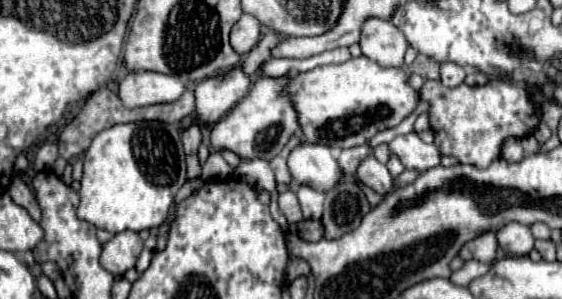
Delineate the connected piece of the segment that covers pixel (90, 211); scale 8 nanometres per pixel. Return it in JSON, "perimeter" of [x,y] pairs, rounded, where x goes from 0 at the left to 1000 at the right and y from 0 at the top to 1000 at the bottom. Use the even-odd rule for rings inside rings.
{"perimeter":[[[249,405],[178,438],[149,518],[139,726],[196,779],[278,766],[295,739],[299,692],[331,612],[331,538],[320,411]]]}

